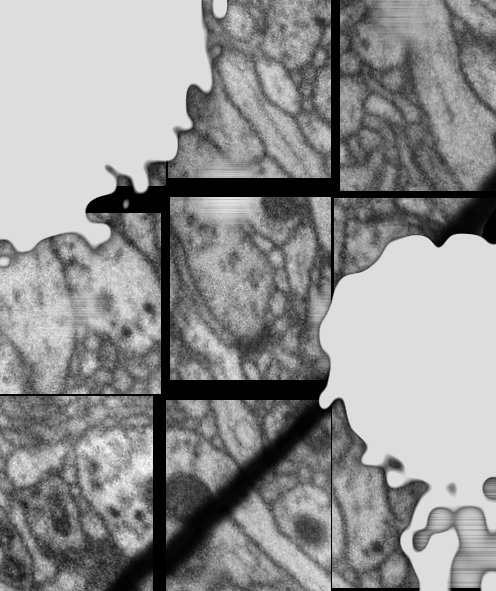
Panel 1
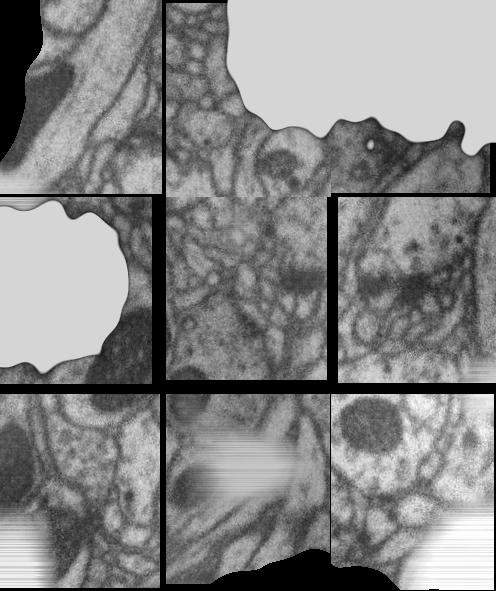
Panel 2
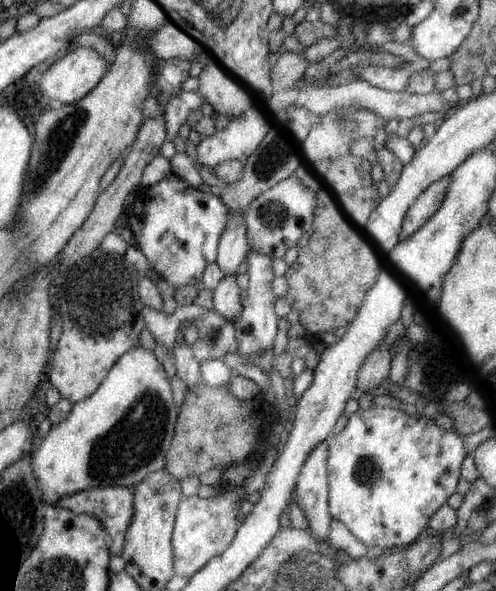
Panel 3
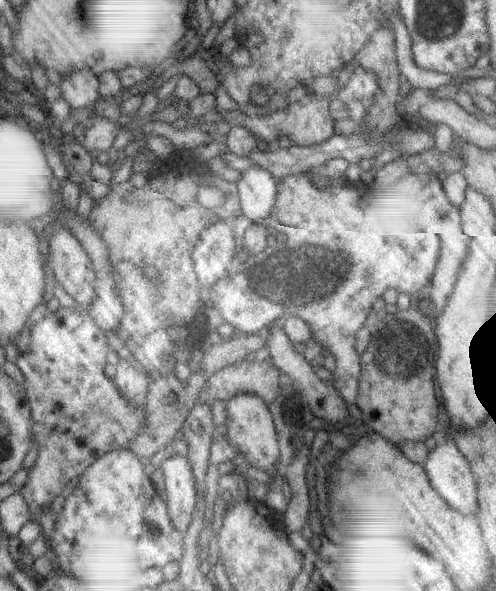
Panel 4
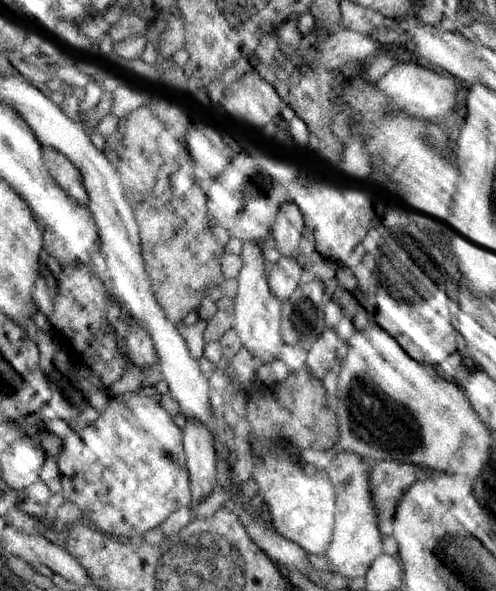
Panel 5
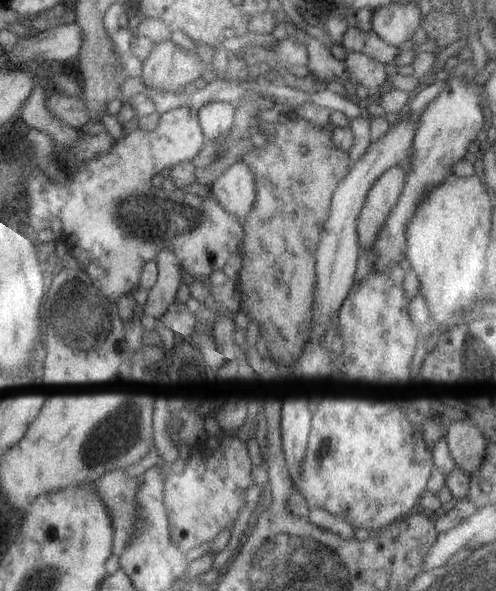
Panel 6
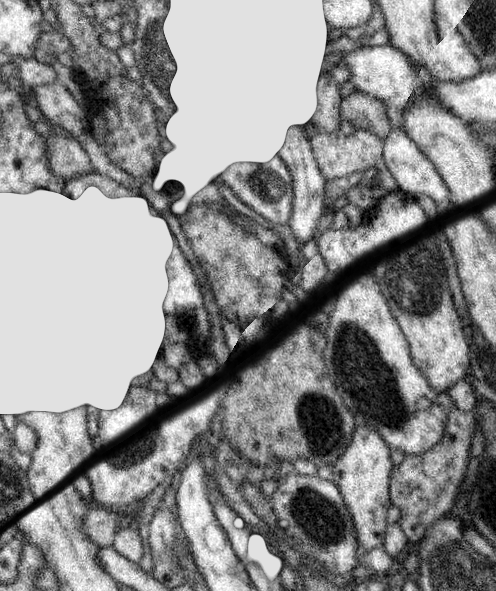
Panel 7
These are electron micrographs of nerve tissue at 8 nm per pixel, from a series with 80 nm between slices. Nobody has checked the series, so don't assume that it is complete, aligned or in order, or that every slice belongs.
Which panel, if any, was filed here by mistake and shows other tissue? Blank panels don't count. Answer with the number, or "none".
none

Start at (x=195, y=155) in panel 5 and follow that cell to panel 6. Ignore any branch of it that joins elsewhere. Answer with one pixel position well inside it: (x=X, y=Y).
(x=234, y=189)

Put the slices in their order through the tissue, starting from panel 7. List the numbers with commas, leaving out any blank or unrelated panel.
7, 2, 1, 3, 5, 6, 4

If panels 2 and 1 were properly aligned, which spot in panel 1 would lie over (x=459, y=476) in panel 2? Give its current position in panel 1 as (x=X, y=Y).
(x=66, y=533)

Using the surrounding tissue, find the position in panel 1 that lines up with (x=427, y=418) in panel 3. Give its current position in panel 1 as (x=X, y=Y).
(x=118, y=430)

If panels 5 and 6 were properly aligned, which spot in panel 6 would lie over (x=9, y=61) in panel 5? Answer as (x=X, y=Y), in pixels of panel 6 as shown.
(x=436, y=71)

